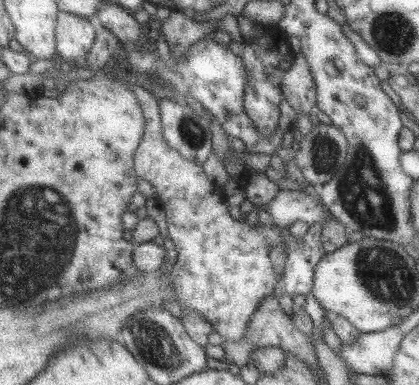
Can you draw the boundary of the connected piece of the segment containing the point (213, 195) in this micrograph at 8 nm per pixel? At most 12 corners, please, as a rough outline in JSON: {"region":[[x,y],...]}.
{"region":[[161,99],[135,156],[178,253],[177,302],[245,338],[288,254],[165,140]]}

